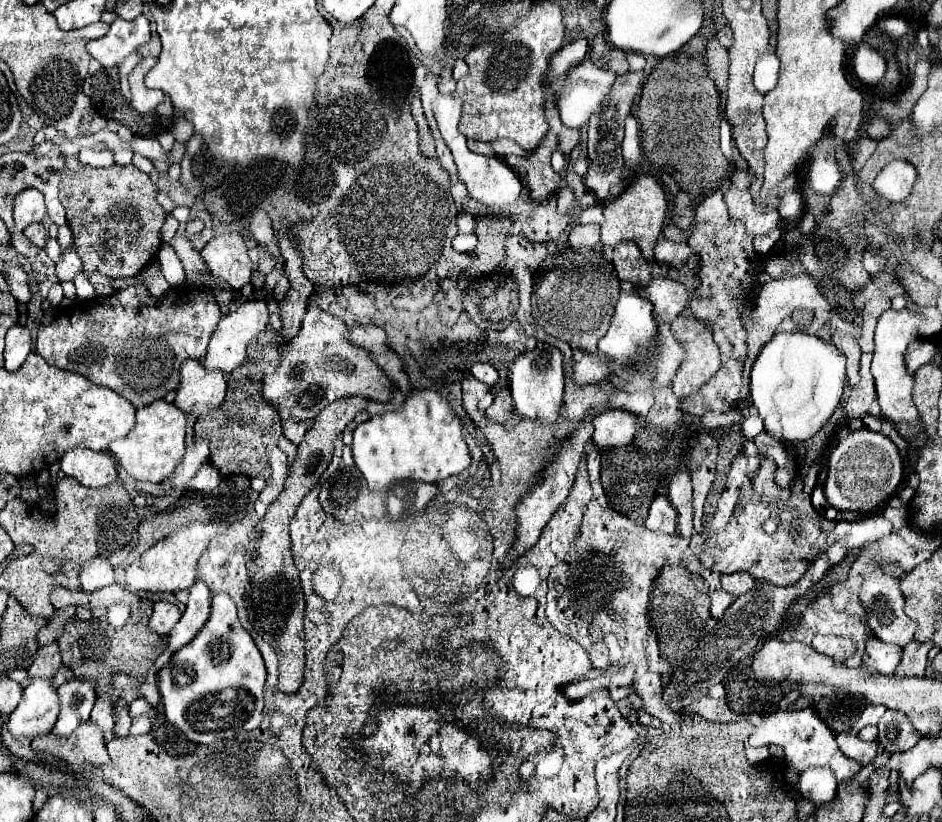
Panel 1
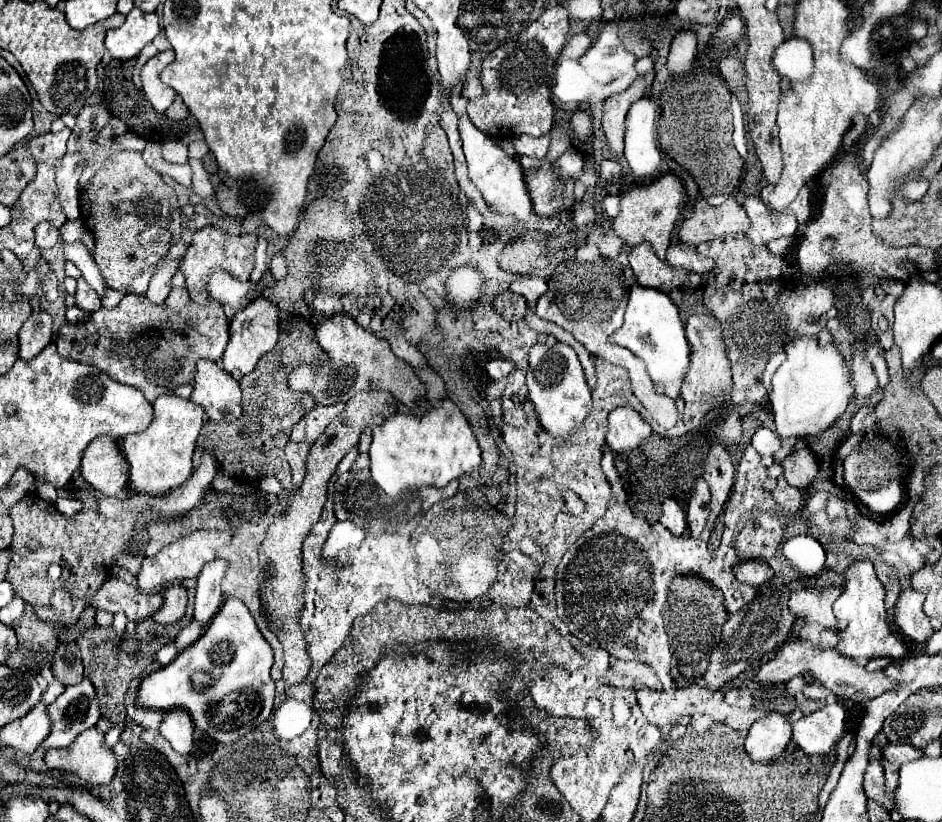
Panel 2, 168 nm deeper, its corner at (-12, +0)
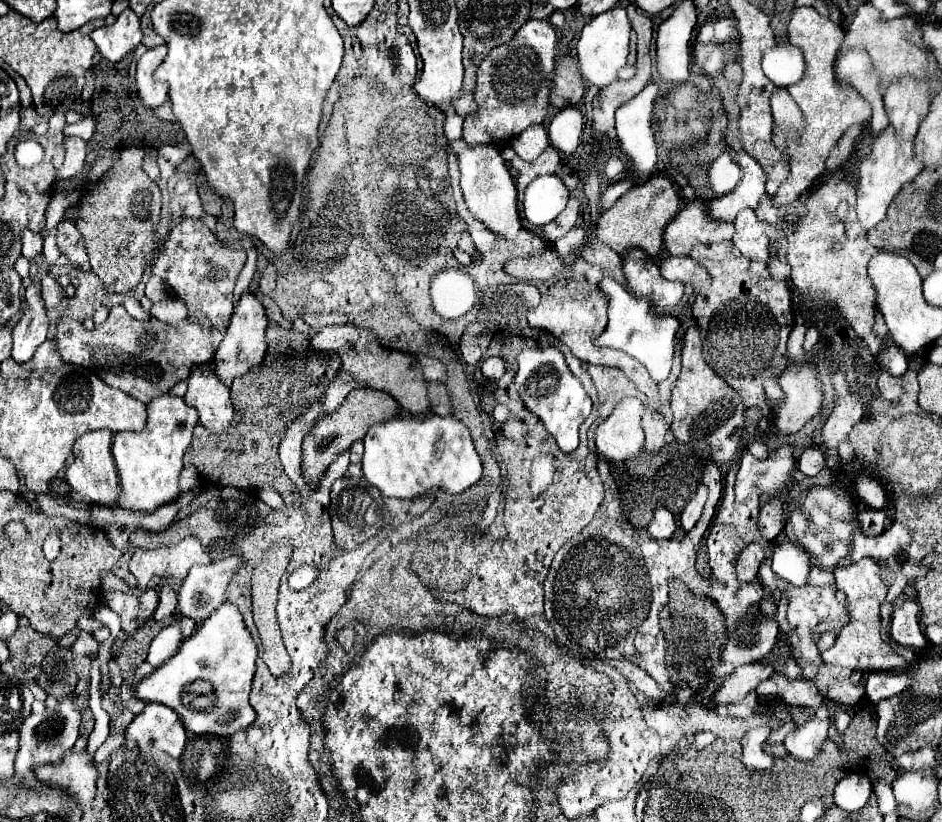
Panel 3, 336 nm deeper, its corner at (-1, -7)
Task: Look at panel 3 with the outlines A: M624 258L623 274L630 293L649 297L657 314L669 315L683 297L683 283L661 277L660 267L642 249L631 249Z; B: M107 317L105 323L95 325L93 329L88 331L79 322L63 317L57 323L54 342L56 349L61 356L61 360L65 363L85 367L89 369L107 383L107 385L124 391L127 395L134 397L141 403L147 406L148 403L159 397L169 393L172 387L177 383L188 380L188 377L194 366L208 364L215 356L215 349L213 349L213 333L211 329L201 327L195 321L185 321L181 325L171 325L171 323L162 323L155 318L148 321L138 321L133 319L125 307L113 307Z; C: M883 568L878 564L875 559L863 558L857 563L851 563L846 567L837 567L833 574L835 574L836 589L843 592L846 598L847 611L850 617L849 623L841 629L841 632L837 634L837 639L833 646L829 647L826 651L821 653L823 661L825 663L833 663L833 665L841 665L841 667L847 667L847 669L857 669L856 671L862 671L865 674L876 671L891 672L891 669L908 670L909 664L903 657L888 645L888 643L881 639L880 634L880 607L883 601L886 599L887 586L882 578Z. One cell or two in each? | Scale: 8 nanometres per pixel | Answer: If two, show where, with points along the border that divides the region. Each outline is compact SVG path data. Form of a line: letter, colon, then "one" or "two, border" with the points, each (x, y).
A: one
B: one
C: one

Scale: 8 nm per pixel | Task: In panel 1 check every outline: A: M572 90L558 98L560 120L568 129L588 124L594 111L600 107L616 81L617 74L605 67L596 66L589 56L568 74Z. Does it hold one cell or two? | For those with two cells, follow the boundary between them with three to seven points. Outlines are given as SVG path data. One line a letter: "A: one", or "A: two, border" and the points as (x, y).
A: one

